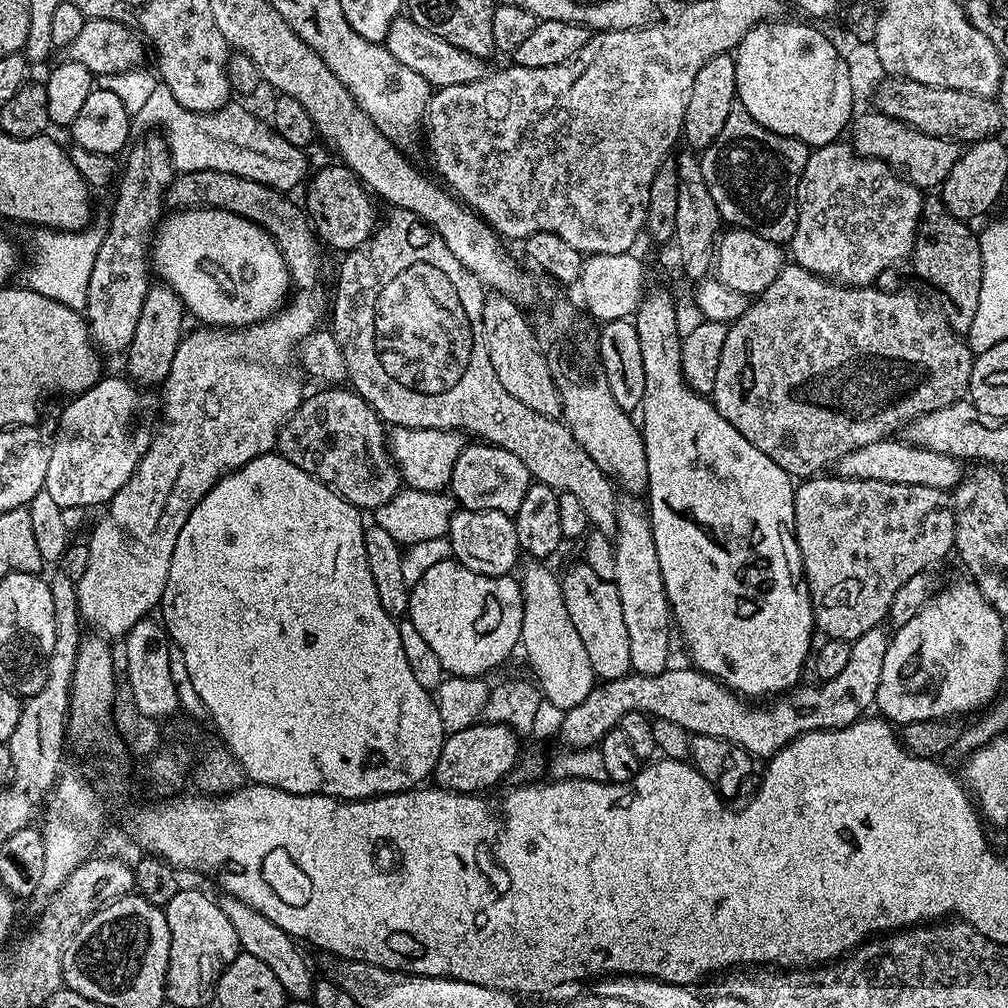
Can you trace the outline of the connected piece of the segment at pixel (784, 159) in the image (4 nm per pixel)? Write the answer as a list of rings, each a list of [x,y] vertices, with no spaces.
[[[737,103],[726,117],[722,126],[722,134],[709,148],[703,149],[699,157],[702,166],[702,178],[706,178],[706,190],[710,190],[710,198],[714,198],[714,206],[718,206],[720,219],[725,225],[744,228],[747,232],[758,234],[770,242],[784,246],[789,243],[798,222],[796,191],[802,178],[802,170],[806,170],[809,154],[808,145],[782,134],[774,134],[766,130],[745,108]]]

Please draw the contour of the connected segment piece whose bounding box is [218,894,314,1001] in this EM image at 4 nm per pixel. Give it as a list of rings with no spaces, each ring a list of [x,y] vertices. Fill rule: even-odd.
[[[224,894],[221,897],[218,900],[220,909],[222,914],[226,914],[226,918],[230,918],[230,926],[234,926],[234,934],[238,934],[241,949],[261,962],[266,962],[266,966],[274,970],[278,982],[282,982],[285,997],[293,1001],[311,1001],[314,975],[312,976],[312,968],[308,965],[307,958],[300,953],[301,945],[293,937],[287,936],[278,926],[274,926],[274,922],[270,922],[266,914],[258,914],[258,910],[246,906],[246,902],[233,896]]]

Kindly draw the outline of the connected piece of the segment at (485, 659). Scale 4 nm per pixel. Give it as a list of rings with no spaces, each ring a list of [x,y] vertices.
[[[454,558],[430,566],[408,594],[407,619],[414,622],[418,634],[434,650],[438,662],[442,662],[448,676],[483,677],[491,668],[496,668],[512,651],[517,651],[522,630],[522,610],[512,604],[512,596],[496,596],[496,576],[485,580],[472,580],[474,570],[466,570]]]

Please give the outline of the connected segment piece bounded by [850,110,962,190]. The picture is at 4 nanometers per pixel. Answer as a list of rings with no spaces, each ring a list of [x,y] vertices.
[[[869,111],[861,116],[859,113],[850,124],[850,143],[857,153],[870,160],[883,160],[921,190],[939,189],[950,170],[954,170],[954,164],[958,162],[962,151],[961,145],[946,137],[932,137],[880,111]]]

